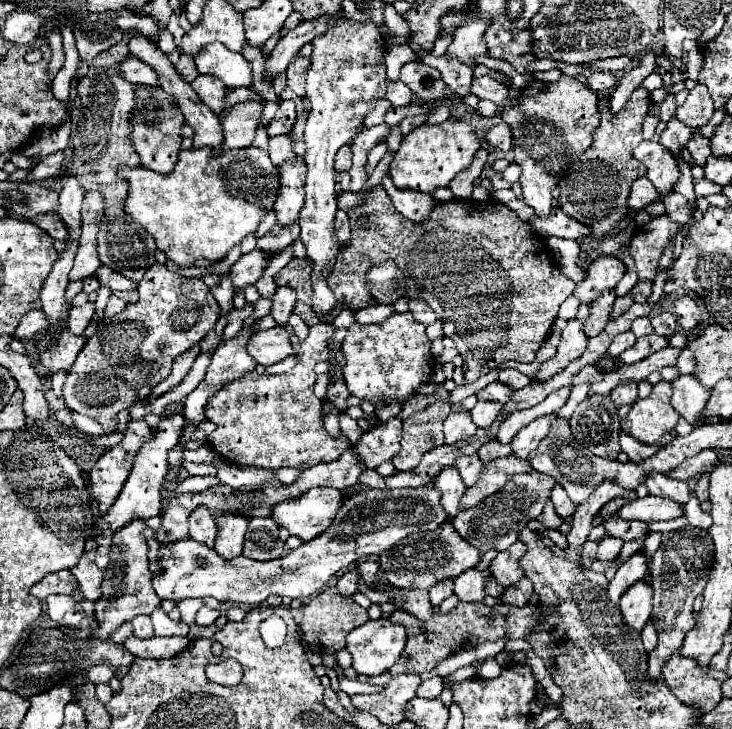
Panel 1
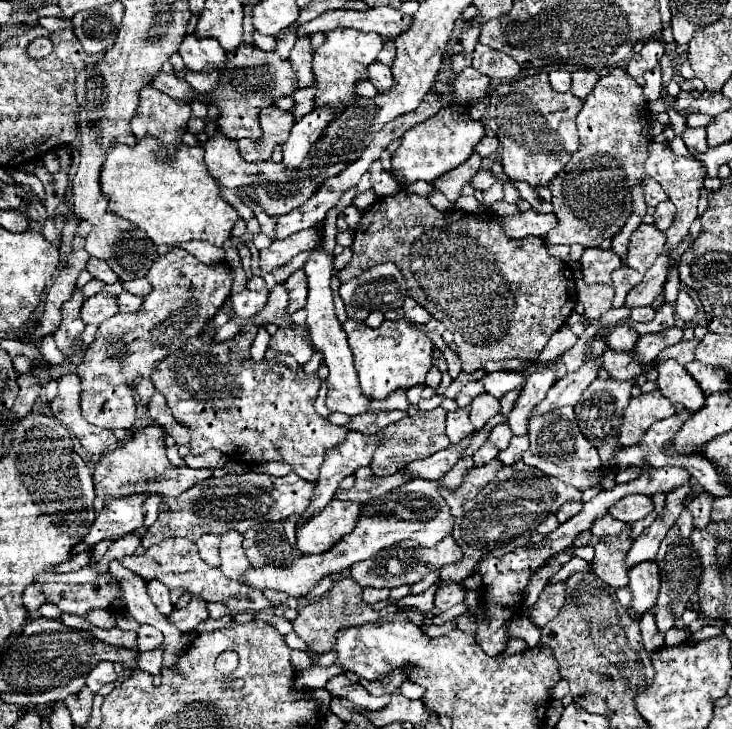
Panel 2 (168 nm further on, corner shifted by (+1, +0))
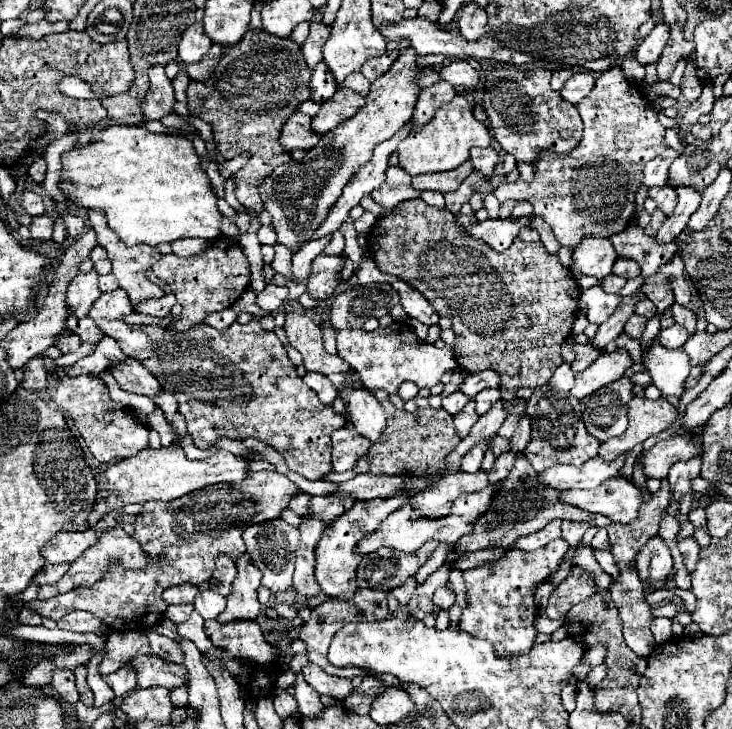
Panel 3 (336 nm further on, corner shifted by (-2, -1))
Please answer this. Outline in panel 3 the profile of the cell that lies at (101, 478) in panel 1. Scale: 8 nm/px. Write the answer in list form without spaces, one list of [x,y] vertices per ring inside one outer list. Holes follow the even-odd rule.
[[[173,444],[167,448],[145,448],[137,456],[125,458],[107,468],[97,486],[97,498],[93,504],[93,512],[89,514],[89,526],[95,526],[107,512],[123,508],[125,504],[141,504],[149,500],[169,502],[181,498],[193,490],[201,490],[219,482],[241,482],[245,480],[251,466],[251,458],[245,454],[231,454],[227,450],[219,450],[215,456],[207,460],[187,460],[183,448]]]

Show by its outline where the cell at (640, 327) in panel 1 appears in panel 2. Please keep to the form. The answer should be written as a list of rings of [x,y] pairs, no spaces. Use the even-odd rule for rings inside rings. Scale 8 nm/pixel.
[[[638,307],[630,313],[630,319],[636,323],[648,323],[654,319],[654,315],[656,315],[656,311],[652,307]]]

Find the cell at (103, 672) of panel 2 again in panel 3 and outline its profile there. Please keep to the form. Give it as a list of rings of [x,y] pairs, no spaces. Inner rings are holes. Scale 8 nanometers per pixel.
[[[123,666],[117,672],[105,674],[103,680],[111,686],[111,690],[115,692],[117,698],[125,698],[129,692],[133,692],[137,688],[137,670],[131,666]]]

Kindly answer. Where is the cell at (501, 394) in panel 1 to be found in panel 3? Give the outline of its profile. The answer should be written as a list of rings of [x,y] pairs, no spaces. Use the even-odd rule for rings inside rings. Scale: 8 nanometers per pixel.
[[[453,392],[451,396],[443,398],[443,410],[447,410],[449,414],[457,414],[461,412],[461,408],[469,402],[469,398],[463,392]]]

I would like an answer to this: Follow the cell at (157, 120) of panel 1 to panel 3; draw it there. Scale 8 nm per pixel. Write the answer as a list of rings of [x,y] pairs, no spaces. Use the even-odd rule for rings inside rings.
[[[153,66],[149,68],[149,92],[145,96],[143,102],[143,112],[145,112],[145,120],[161,120],[167,114],[173,114],[173,86],[171,80],[165,76],[165,66]]]

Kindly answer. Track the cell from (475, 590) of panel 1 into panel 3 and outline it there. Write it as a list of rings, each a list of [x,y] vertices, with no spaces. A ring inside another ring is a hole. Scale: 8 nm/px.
[[[437,588],[437,592],[433,594],[433,604],[437,608],[449,610],[455,604],[455,594],[451,590],[447,590],[447,588]]]

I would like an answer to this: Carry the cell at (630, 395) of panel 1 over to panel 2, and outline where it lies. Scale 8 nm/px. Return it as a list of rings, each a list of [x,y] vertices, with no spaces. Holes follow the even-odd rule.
[[[606,349],[602,355],[602,361],[604,361],[604,369],[610,373],[610,377],[618,379],[618,381],[634,379],[644,373],[644,367],[632,359],[630,351]]]

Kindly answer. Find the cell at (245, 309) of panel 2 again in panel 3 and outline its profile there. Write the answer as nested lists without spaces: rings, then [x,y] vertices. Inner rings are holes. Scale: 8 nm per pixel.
[[[267,286],[261,294],[257,294],[257,306],[263,310],[277,310],[287,302],[289,288],[285,286]]]

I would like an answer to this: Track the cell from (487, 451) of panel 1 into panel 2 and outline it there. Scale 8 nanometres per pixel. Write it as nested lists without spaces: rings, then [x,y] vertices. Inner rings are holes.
[[[502,423],[502,425],[496,425],[492,431],[490,431],[490,441],[498,447],[498,451],[506,449],[508,443],[510,443],[510,437],[512,437],[512,431],[508,427],[508,423]]]

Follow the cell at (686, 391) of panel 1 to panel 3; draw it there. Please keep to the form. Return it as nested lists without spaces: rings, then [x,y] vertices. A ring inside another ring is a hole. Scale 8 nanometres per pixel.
[[[653,340],[647,356],[643,358],[647,372],[653,378],[653,384],[663,392],[663,396],[681,396],[683,382],[689,376],[689,356],[679,350],[667,350],[659,340]]]

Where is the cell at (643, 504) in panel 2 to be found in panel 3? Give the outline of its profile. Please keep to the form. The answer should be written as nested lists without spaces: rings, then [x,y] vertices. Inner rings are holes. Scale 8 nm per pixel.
[[[613,476],[593,490],[565,490],[561,492],[561,500],[587,512],[603,514],[613,522],[629,524],[637,518],[641,492],[629,480]]]

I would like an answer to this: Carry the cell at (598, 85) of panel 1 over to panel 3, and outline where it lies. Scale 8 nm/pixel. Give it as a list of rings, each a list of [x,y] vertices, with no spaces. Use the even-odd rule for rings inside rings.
[[[579,72],[579,74],[573,74],[563,84],[559,94],[563,96],[563,100],[567,100],[571,104],[577,104],[581,98],[585,98],[593,90],[593,84],[595,84],[595,78],[589,72]]]

